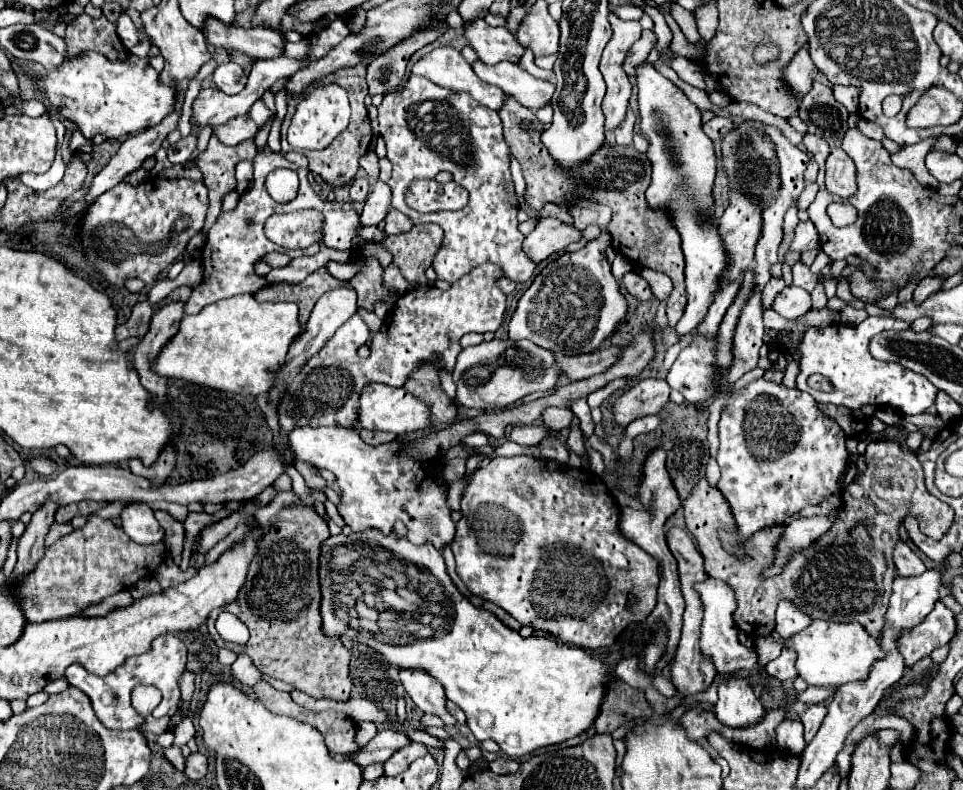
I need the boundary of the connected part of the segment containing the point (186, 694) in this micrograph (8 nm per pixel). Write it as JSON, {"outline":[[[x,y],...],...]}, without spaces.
{"outline":[[[185,671],[179,679],[179,689],[181,689],[181,697],[185,699],[185,711],[189,709],[189,701],[191,701],[191,695],[193,695],[193,683],[195,683],[195,675],[191,671]]]}

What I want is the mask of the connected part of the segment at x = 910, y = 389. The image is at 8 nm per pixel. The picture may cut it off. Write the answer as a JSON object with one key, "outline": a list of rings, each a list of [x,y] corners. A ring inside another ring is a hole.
{"outline":[[[867,317],[861,325],[827,325],[827,327],[811,327],[803,341],[799,343],[801,357],[801,373],[797,377],[797,389],[807,391],[819,403],[833,403],[851,409],[859,409],[863,405],[889,405],[899,409],[903,415],[919,415],[925,413],[937,397],[937,387],[931,385],[923,375],[913,373],[899,363],[877,361],[869,355],[869,341],[875,333],[883,329],[907,329],[909,325],[899,319],[881,319]],[[821,373],[835,385],[835,391],[823,393],[811,389],[807,385],[809,375]]]}

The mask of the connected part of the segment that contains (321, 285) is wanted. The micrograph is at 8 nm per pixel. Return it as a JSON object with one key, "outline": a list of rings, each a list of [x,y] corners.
{"outline":[[[319,269],[315,273],[311,273],[303,283],[299,285],[287,285],[287,283],[281,283],[281,285],[265,285],[261,287],[259,291],[253,293],[253,297],[257,301],[293,301],[299,305],[299,313],[301,313],[301,321],[305,323],[307,317],[311,315],[311,309],[313,305],[317,303],[317,299],[331,291],[331,289],[337,289],[345,285],[345,281],[339,281],[335,279],[327,269]]]}

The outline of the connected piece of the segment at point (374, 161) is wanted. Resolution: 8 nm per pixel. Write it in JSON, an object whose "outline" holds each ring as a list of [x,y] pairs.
{"outline":[[[369,151],[367,155],[363,155],[363,159],[361,159],[359,165],[367,171],[367,175],[371,179],[377,179],[379,177],[379,159],[377,159],[377,155],[373,151]]]}

